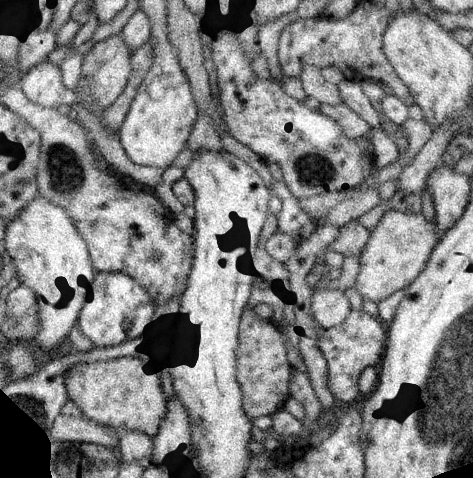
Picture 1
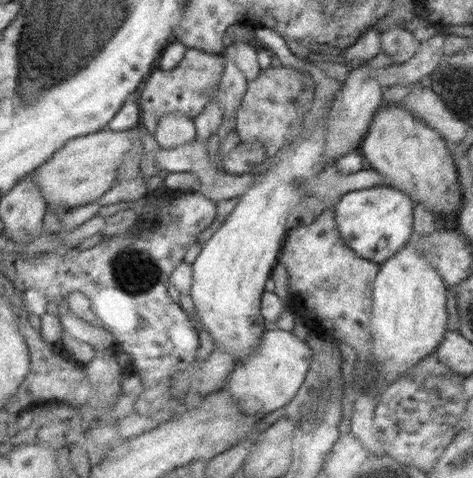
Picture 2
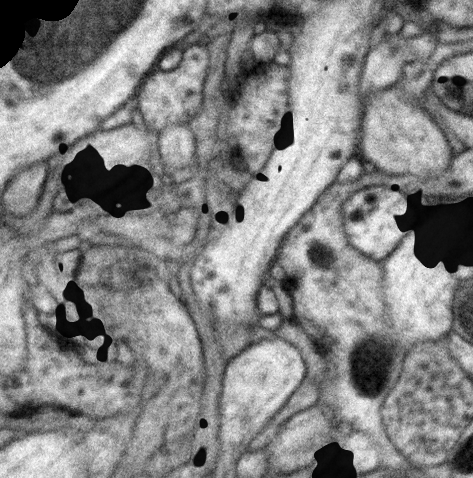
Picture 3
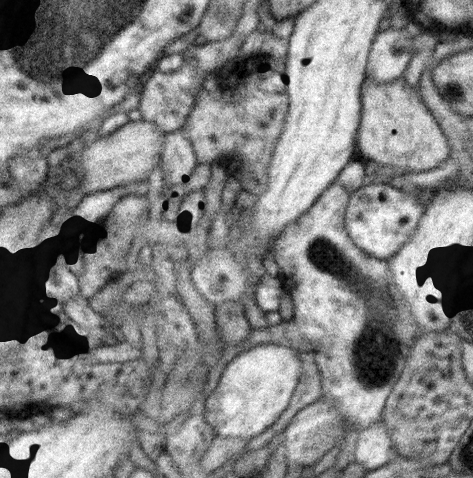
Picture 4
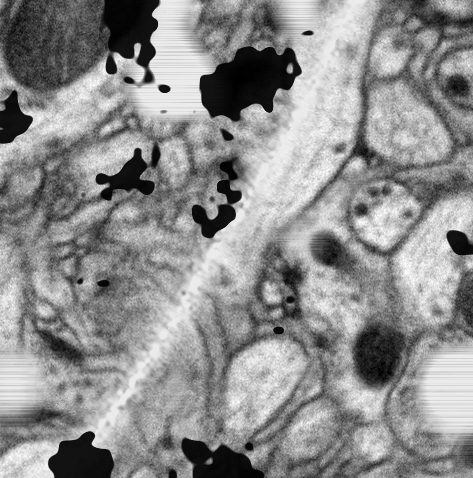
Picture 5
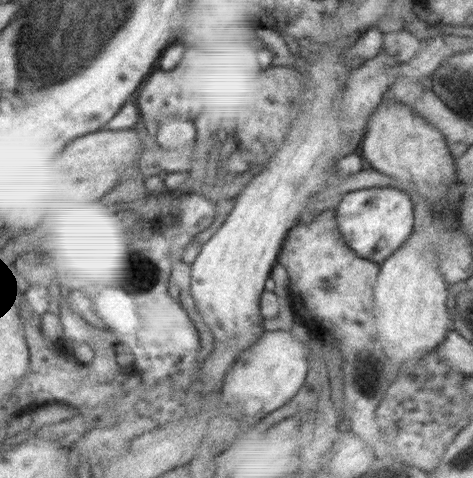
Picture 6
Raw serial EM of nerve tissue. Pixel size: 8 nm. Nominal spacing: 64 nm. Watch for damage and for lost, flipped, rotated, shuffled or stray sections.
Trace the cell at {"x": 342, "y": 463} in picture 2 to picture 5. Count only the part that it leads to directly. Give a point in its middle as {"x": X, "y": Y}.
{"x": 372, "y": 443}

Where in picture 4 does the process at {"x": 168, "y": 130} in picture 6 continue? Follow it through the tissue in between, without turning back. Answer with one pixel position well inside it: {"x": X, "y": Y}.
{"x": 177, "y": 163}

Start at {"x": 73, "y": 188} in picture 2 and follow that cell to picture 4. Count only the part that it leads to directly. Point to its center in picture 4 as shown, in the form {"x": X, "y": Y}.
{"x": 130, "y": 155}

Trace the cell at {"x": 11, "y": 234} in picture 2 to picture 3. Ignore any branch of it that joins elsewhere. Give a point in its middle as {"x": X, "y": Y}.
{"x": 19, "y": 197}

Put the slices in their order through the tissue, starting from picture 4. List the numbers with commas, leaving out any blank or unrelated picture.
4, 5, 3, 1, 6, 2

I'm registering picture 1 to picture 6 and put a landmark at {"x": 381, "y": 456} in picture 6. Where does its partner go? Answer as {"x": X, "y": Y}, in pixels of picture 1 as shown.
{"x": 19, "y": 95}

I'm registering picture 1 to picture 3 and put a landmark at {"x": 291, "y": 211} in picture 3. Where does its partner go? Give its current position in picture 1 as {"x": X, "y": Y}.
{"x": 197, "y": 286}

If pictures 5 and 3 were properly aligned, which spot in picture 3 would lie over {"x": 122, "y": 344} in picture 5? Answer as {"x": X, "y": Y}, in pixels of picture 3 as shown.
{"x": 124, "y": 336}

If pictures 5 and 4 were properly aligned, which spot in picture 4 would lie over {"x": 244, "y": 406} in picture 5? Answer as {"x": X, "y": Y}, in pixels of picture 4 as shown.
{"x": 240, "y": 412}

